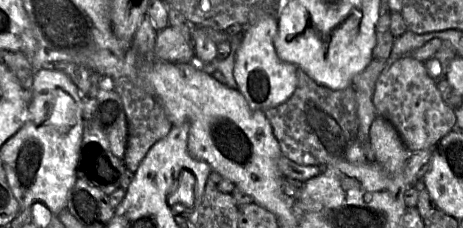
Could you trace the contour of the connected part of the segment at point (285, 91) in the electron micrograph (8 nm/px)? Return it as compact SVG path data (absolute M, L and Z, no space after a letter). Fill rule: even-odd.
M276 16L263 17L245 27L242 42L237 50L234 77L239 92L244 96L249 106L254 110L265 112L286 102L297 86L297 70L294 64L282 61L275 49L275 36L278 31Z

